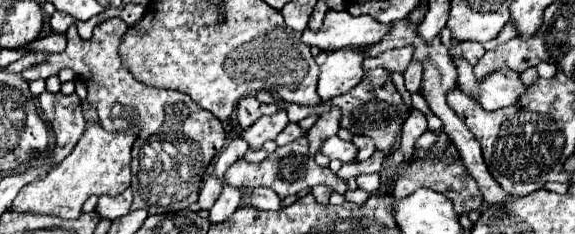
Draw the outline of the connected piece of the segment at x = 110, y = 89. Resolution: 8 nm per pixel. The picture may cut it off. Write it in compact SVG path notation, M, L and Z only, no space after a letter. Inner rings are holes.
M121 17L101 19L93 29L93 37L89 41L83 41L77 35L77 25L73 23L65 33L65 51L49 53L43 63L25 69L21 75L27 81L47 79L51 75L57 75L61 69L71 67L79 77L83 77L88 85L86 100L97 109L99 121L107 131L127 131L129 125L135 125L139 129L129 165L133 175L131 189L135 191L131 209L145 209L149 215L181 211L197 201L203 175L211 159L225 145L225 131L221 121L211 111L199 107L185 93L155 89L135 81L135 77L123 67L117 53L121 35L127 29L129 27ZM115 103L135 111L131 123L127 119L111 119L111 109Z

